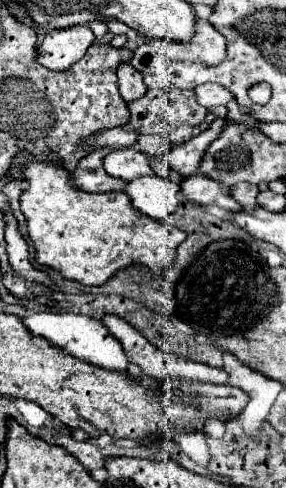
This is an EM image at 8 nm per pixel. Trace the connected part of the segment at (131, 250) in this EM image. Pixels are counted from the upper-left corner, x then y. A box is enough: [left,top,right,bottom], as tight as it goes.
[20,161,186,287]

